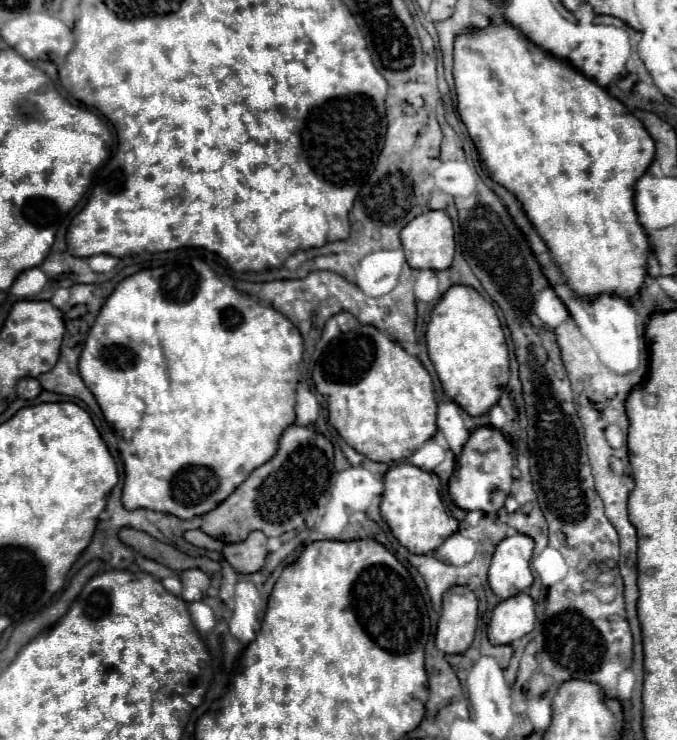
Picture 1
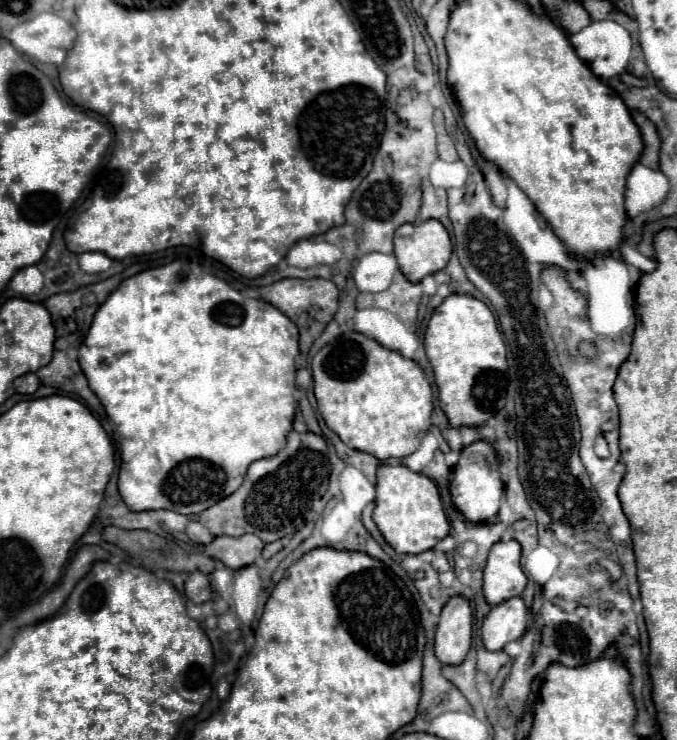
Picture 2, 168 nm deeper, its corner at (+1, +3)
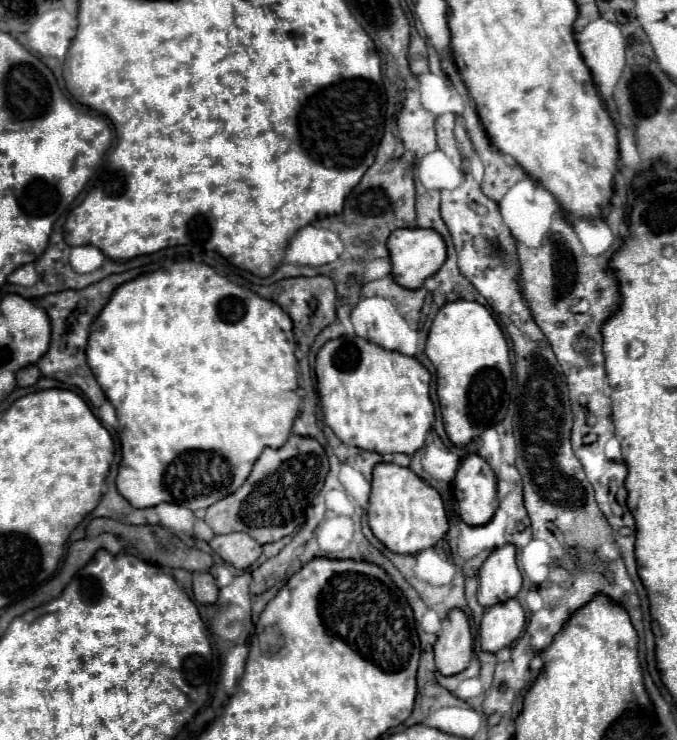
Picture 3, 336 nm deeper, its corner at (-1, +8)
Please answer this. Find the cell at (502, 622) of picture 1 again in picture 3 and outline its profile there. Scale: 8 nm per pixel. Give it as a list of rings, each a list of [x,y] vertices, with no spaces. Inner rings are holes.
[[[515,598],[489,608],[483,614],[479,628],[481,650],[495,654],[501,648],[511,646],[519,638],[523,626],[525,626],[525,612]]]

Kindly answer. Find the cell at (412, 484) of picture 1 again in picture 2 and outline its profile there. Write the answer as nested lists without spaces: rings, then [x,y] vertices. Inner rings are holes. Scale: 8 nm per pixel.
[[[381,465],[377,469],[377,499],[373,521],[397,553],[423,553],[433,549],[449,533],[439,491],[433,479],[405,465]]]

